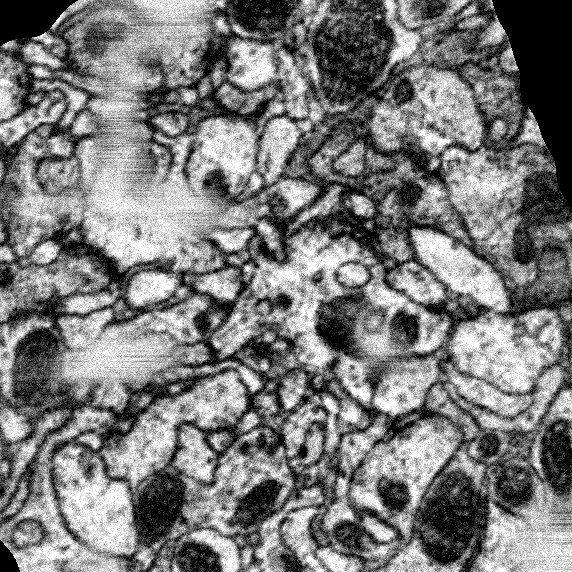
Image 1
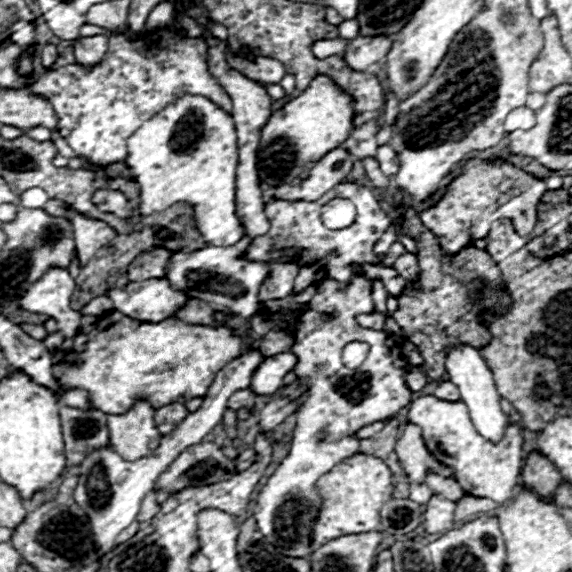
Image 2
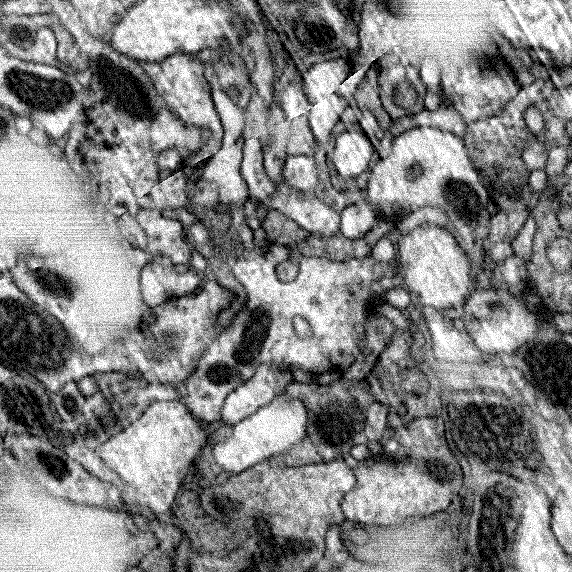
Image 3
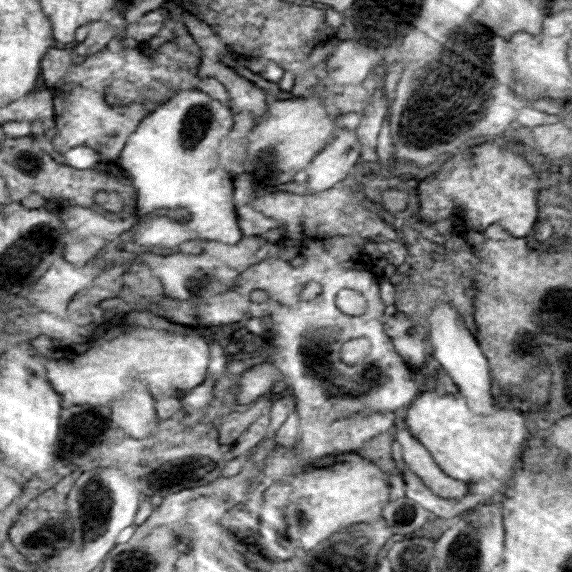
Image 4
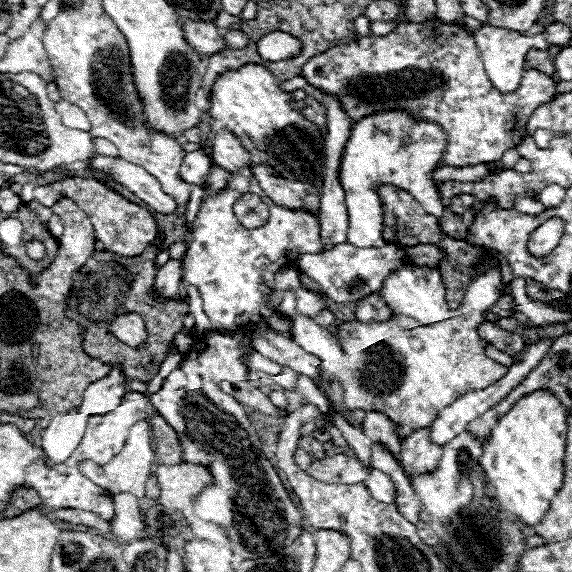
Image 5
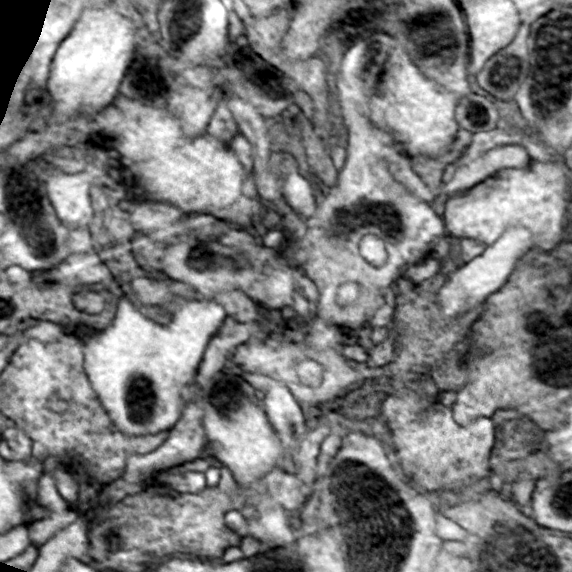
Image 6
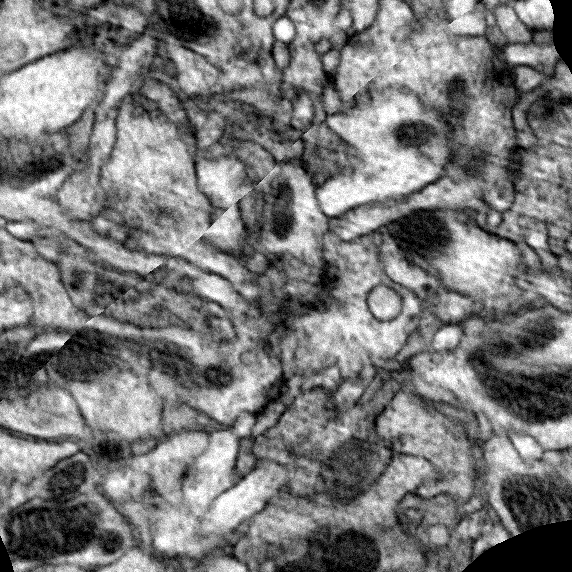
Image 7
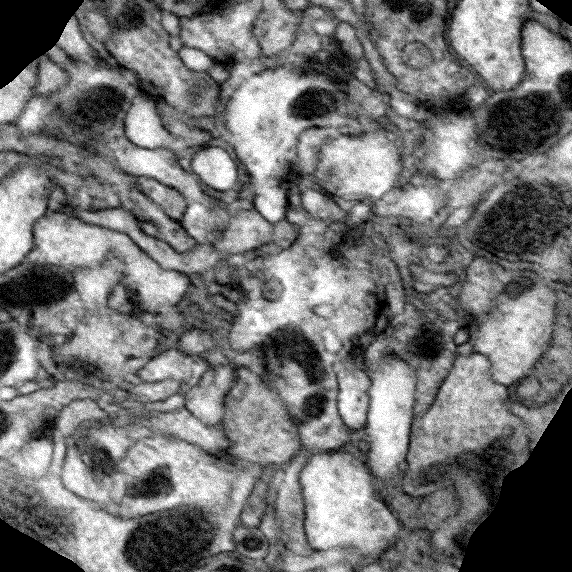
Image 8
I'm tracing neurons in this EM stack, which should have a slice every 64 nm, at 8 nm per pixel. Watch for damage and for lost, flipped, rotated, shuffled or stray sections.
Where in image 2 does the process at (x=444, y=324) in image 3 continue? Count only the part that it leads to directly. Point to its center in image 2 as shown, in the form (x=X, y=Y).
(x=335, y=166)

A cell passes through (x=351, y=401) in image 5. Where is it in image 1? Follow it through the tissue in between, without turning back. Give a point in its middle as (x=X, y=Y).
(x=217, y=402)

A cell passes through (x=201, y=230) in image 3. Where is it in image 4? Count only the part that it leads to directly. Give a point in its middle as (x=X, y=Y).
(x=255, y=382)

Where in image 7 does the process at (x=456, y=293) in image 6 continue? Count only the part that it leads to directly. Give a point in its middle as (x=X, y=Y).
(x=248, y=496)

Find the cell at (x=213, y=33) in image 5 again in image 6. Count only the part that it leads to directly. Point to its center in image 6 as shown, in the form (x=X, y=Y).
(x=267, y=524)

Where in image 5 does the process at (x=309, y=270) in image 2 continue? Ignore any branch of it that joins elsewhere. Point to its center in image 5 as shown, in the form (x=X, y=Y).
(x=304, y=333)

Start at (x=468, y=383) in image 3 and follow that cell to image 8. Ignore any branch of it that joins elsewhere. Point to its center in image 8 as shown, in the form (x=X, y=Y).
(x=456, y=218)

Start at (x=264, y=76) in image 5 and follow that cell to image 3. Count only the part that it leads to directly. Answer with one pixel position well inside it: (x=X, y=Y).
(x=435, y=268)

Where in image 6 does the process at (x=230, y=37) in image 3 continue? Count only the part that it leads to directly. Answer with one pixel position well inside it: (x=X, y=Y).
(x=88, y=68)

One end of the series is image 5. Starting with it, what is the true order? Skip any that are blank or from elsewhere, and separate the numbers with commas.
5, 7, 2, 6, 4, 1, 8, 3

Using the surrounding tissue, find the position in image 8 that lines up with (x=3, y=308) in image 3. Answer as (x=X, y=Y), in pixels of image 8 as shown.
(x=137, y=541)

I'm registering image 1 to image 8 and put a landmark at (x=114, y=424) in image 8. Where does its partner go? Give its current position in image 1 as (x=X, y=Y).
(x=320, y=504)

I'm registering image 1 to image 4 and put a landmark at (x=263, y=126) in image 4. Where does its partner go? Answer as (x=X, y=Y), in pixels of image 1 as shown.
(x=200, y=149)

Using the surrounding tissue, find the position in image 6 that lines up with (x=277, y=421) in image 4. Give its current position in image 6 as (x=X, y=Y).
(x=325, y=157)

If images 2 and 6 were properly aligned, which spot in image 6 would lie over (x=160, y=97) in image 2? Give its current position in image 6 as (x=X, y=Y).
(x=99, y=417)

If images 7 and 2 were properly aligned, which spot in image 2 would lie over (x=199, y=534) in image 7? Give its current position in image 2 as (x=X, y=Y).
(x=504, y=458)

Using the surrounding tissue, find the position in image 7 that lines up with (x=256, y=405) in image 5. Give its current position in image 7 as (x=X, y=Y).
(x=192, y=324)

